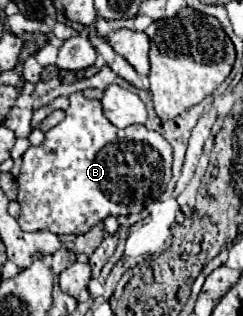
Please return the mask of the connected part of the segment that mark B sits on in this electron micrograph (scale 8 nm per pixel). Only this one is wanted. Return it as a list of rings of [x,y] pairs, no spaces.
[[[74,93],[68,97],[70,107],[66,109],[66,119],[60,121],[46,133],[46,139],[38,147],[30,147],[24,153],[18,183],[18,203],[22,213],[18,217],[18,225],[22,231],[52,231],[56,235],[62,233],[88,233],[96,223],[106,217],[132,215],[146,209],[150,201],[156,201],[172,177],[172,147],[170,143],[156,131],[144,125],[130,125],[126,129],[114,127],[106,115],[102,113],[102,103],[96,99],[86,99],[82,93]]]

